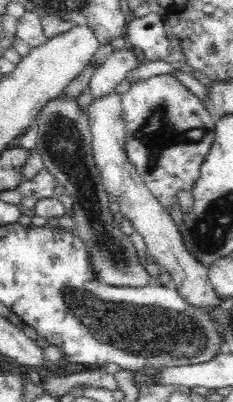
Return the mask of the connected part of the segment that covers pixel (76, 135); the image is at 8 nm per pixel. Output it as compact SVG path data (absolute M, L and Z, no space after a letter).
M62 96L50 102L40 112L35 123L38 127L35 149L42 155L44 166L55 176L58 184L65 187L66 194L74 201L71 217L74 222L74 233L86 247L90 268L95 272L97 279L114 288L144 288L154 284L155 278L146 272L146 263L141 260L142 256L136 251L130 235L120 230L121 225L110 212L111 202L92 155L93 137L87 115L88 113L84 112L76 101L62 101Z

